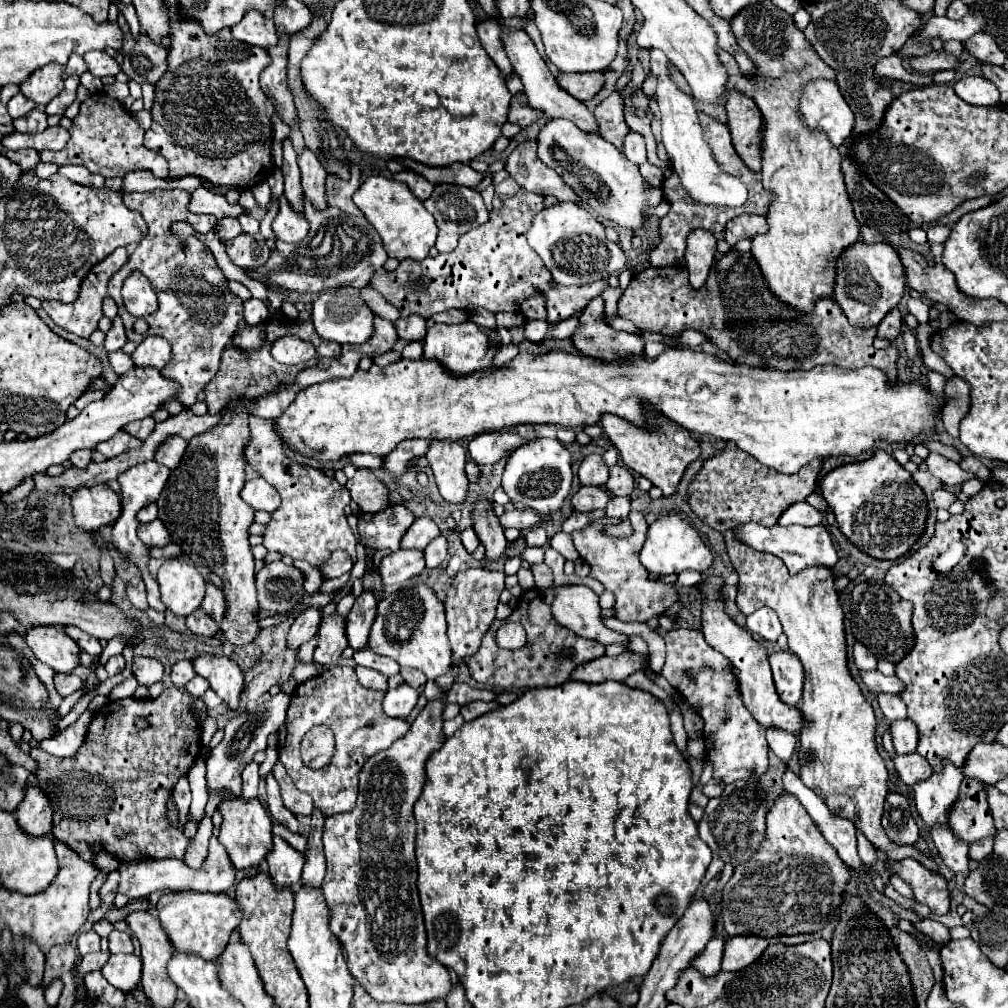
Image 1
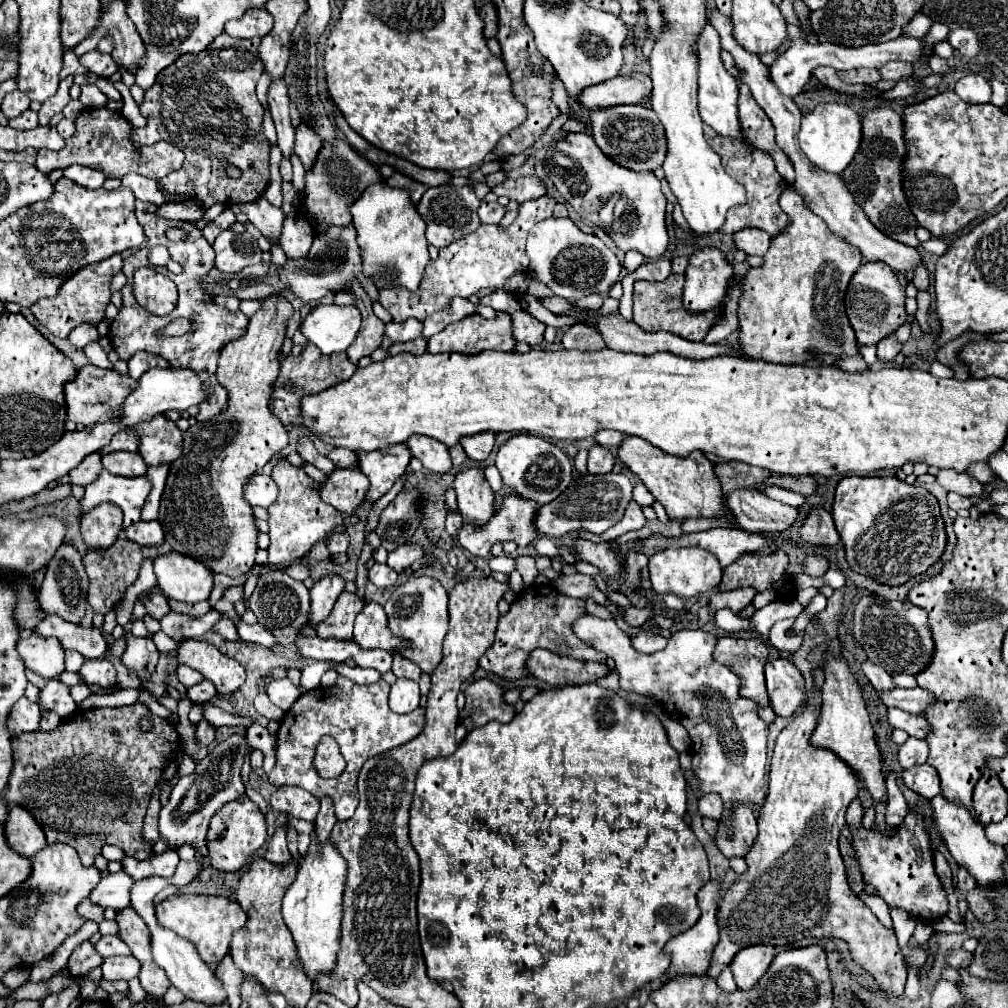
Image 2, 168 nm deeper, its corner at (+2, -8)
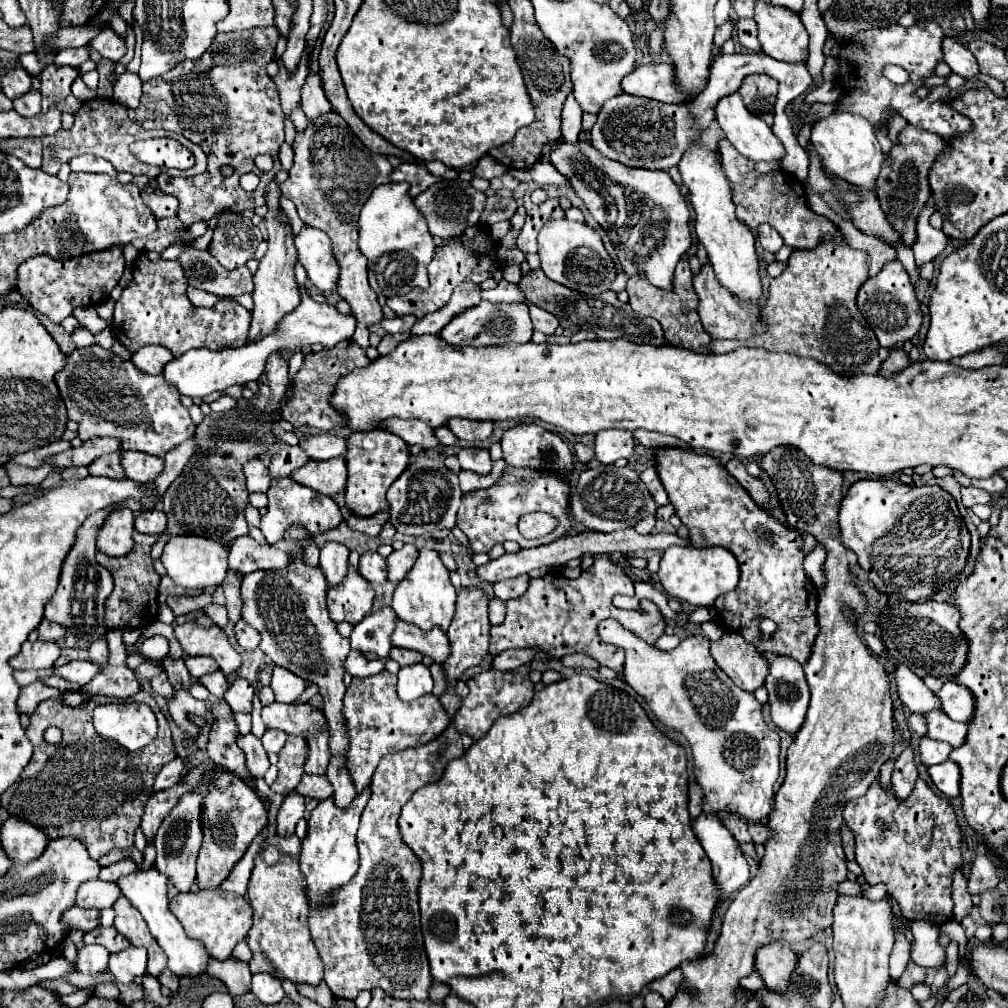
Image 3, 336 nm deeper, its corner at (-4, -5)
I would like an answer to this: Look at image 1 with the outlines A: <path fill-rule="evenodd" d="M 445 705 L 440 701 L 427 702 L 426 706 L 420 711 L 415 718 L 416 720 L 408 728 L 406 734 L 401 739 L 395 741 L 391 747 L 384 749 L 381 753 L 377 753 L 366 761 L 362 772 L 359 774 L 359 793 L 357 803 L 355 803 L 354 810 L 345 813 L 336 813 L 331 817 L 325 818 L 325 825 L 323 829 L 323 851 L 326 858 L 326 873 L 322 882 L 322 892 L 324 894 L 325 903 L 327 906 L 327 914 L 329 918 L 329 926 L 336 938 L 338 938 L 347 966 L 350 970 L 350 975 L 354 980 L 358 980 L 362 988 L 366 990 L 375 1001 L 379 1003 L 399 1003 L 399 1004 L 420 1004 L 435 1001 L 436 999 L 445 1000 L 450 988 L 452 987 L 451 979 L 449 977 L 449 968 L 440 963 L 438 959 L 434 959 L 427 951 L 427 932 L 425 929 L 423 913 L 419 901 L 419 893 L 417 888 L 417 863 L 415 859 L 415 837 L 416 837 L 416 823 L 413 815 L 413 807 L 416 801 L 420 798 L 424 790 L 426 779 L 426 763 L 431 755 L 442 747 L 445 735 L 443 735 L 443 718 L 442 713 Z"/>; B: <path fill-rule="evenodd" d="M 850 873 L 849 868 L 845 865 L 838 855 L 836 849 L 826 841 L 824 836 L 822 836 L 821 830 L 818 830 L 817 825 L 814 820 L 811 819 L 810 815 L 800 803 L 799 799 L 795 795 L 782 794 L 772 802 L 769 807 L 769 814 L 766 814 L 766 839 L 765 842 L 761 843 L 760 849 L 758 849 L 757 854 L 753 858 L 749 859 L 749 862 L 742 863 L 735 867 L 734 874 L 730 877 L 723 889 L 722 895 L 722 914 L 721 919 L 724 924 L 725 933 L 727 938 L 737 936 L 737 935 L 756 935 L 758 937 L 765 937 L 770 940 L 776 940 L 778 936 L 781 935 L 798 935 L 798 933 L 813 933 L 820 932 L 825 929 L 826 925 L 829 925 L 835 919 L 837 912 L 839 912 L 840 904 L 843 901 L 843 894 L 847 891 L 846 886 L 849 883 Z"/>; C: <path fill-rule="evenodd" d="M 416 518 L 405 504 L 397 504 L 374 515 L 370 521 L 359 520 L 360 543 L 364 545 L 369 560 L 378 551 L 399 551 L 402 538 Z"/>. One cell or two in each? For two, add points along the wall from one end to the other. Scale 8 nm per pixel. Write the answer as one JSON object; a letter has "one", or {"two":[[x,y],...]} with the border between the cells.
{"A":"one","B":"one","C":"one"}

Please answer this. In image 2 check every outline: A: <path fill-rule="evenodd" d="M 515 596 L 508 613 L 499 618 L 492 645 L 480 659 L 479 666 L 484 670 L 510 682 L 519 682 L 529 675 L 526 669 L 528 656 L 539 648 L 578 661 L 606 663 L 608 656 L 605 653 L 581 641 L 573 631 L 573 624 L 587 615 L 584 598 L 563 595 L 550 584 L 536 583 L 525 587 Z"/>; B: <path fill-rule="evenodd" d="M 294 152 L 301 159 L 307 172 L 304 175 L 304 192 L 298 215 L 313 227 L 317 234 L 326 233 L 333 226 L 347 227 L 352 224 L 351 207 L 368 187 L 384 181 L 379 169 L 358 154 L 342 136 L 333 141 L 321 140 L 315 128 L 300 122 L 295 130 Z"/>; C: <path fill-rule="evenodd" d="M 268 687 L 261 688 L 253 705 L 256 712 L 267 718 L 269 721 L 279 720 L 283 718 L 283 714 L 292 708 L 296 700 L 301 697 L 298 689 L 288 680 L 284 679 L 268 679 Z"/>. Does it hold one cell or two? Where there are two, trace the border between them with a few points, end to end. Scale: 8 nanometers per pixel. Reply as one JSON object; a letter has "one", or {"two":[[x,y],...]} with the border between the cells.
{"A":"one","B":{"two":[[323,140],[317,150],[315,159],[308,169]]},"C":{"two":[[264,688],[264,692],[269,700],[283,713]]}}

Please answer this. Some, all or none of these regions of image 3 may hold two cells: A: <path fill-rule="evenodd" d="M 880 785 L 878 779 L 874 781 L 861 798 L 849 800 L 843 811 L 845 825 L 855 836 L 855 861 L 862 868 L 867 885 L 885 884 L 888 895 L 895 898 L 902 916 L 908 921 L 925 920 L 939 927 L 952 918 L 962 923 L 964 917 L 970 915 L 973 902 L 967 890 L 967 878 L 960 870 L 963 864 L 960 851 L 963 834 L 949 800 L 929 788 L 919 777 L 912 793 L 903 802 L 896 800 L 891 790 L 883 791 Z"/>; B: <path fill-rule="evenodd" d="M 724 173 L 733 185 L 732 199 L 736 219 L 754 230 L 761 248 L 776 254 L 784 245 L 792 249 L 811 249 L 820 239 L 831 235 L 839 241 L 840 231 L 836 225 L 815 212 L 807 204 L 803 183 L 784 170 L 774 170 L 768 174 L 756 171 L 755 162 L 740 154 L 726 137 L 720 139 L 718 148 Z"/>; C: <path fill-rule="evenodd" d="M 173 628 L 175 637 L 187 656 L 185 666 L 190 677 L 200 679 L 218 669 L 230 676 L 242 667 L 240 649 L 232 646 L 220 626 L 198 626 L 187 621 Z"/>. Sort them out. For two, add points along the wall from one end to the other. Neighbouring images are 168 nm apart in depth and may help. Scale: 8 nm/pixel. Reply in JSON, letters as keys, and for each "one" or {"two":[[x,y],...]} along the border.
{"A":{"two":[[959,868],[951,876],[950,897],[953,904],[953,917]]},"B":{"two":[[753,229],[761,223],[768,223],[785,244]]},"C":{"two":[[187,657],[206,655],[219,668]]}}

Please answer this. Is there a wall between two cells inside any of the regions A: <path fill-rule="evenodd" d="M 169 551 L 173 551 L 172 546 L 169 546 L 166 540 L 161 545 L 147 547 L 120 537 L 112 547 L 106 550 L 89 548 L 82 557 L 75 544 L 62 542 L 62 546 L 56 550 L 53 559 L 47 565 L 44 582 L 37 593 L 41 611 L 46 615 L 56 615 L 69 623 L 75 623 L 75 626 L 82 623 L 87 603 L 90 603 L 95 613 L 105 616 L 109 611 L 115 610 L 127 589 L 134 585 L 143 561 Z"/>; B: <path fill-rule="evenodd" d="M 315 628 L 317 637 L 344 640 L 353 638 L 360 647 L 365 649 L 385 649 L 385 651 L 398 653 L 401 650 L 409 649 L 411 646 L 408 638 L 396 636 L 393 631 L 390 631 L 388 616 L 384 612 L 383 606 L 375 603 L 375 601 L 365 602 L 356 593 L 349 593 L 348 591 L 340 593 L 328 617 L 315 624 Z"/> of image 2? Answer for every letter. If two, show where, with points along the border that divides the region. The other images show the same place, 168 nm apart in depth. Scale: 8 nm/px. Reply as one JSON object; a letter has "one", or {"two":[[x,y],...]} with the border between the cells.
{"A":{"two":[[83,557],[82,564],[88,577],[88,602]]},"B":{"two":[[365,602],[353,621],[353,637]]}}

